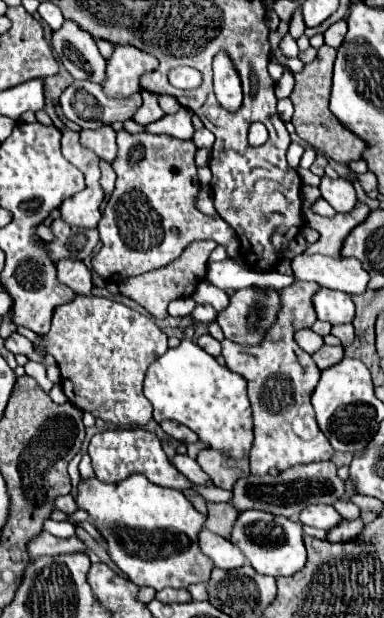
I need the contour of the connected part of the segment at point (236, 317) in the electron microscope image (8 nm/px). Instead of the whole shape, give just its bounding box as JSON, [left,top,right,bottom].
[216,287,280,345]

